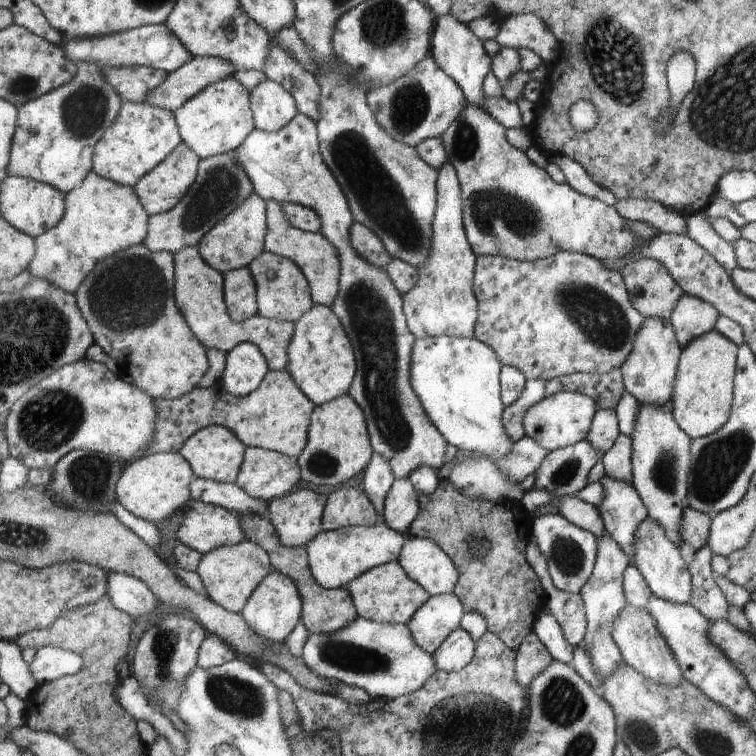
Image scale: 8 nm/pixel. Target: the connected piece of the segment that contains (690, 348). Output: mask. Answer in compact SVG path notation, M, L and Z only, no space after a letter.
M715 329L699 335L682 348L676 364L670 412L690 437L698 439L710 435L726 423L732 405L736 350L737 347Z

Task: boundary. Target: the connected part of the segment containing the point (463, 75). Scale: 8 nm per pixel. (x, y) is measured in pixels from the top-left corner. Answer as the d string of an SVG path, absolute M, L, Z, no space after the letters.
M453 13L438 16L436 30L431 41L431 56L437 64L464 90L469 103L475 103L484 109L483 83L485 77L492 72L492 58L487 54L484 42L479 40L467 23L461 22Z

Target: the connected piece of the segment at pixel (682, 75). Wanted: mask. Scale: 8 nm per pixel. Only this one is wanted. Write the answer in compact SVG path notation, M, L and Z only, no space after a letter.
M675 52L673 60L669 60L669 76L667 76L669 92L673 92L673 104L677 106L679 100L691 90L693 86L693 60L688 52Z

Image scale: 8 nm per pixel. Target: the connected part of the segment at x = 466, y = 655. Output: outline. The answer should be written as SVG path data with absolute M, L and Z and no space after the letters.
M459 627L433 656L439 671L454 673L470 665L475 655L476 641L469 632Z

